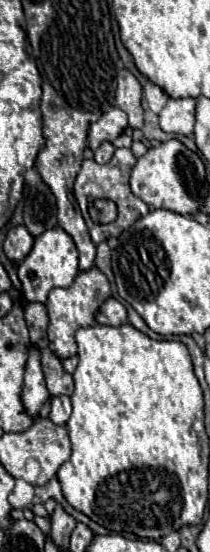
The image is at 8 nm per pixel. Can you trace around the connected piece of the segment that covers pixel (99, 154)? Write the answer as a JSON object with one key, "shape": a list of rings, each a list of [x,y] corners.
{"shape":[[[106,141],[106,143],[102,143],[102,145],[94,151],[94,161],[98,161],[100,165],[104,165],[106,161],[110,161],[110,159],[112,159],[114,149],[116,149],[116,147],[114,147],[112,143],[108,143],[108,141]]]}

